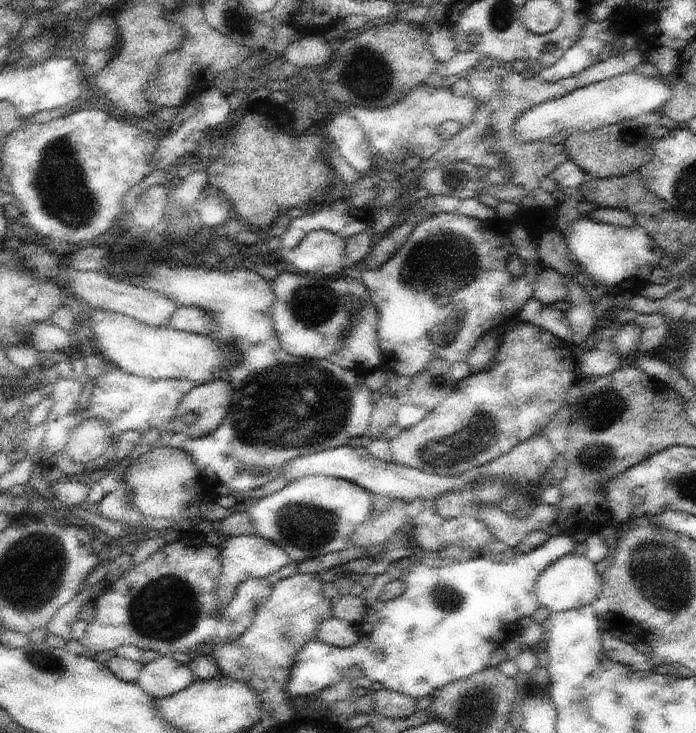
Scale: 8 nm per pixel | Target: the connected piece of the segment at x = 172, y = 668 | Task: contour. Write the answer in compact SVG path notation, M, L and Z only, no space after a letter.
M160 655L144 665L140 674L140 685L144 692L155 698L172 696L188 688L195 680L192 669L174 658Z

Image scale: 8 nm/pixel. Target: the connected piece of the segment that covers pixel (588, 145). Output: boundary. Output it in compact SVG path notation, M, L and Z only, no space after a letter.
M634 118L592 132L571 132L564 145L570 159L588 172L591 179L626 176L652 160L652 126L647 119Z

